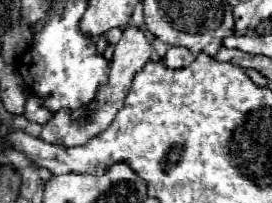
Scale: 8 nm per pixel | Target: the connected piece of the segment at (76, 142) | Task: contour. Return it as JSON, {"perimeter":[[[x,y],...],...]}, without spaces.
{"perimeter":[[[136,27],[124,29],[122,39],[114,45],[114,55],[110,61],[110,77],[104,85],[98,87],[96,99],[90,101],[84,109],[72,109],[72,111],[60,109],[60,111],[56,111],[54,117],[44,125],[40,139],[44,139],[46,143],[58,143],[64,147],[80,147],[80,145],[88,143],[92,137],[96,137],[98,133],[102,133],[112,123],[116,113],[122,109],[134,75],[150,61],[150,55],[152,55],[150,39]]]}

